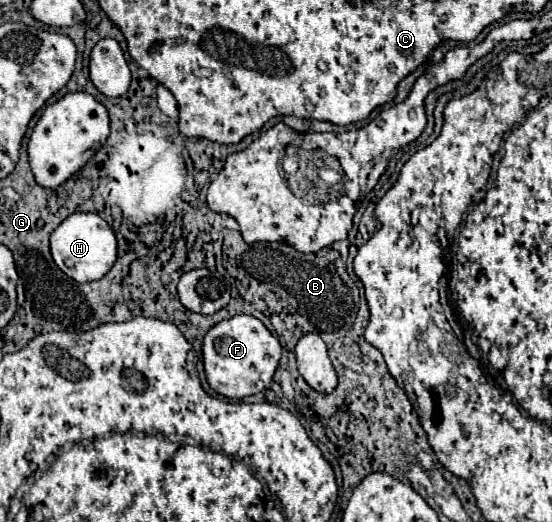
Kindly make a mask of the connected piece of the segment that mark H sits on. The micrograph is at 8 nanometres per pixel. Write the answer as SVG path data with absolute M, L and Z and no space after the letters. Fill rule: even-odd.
M72 213L50 235L52 257L60 271L78 283L102 279L116 261L116 237L112 227L98 213Z

